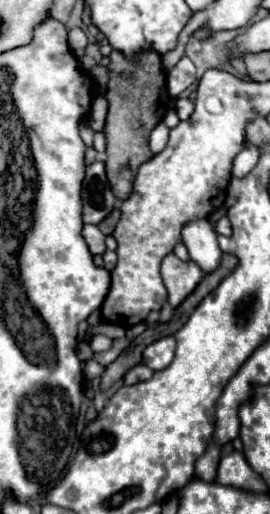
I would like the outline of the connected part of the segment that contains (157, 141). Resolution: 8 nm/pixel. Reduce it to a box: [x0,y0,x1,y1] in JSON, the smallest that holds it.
[149,123,169,153]

